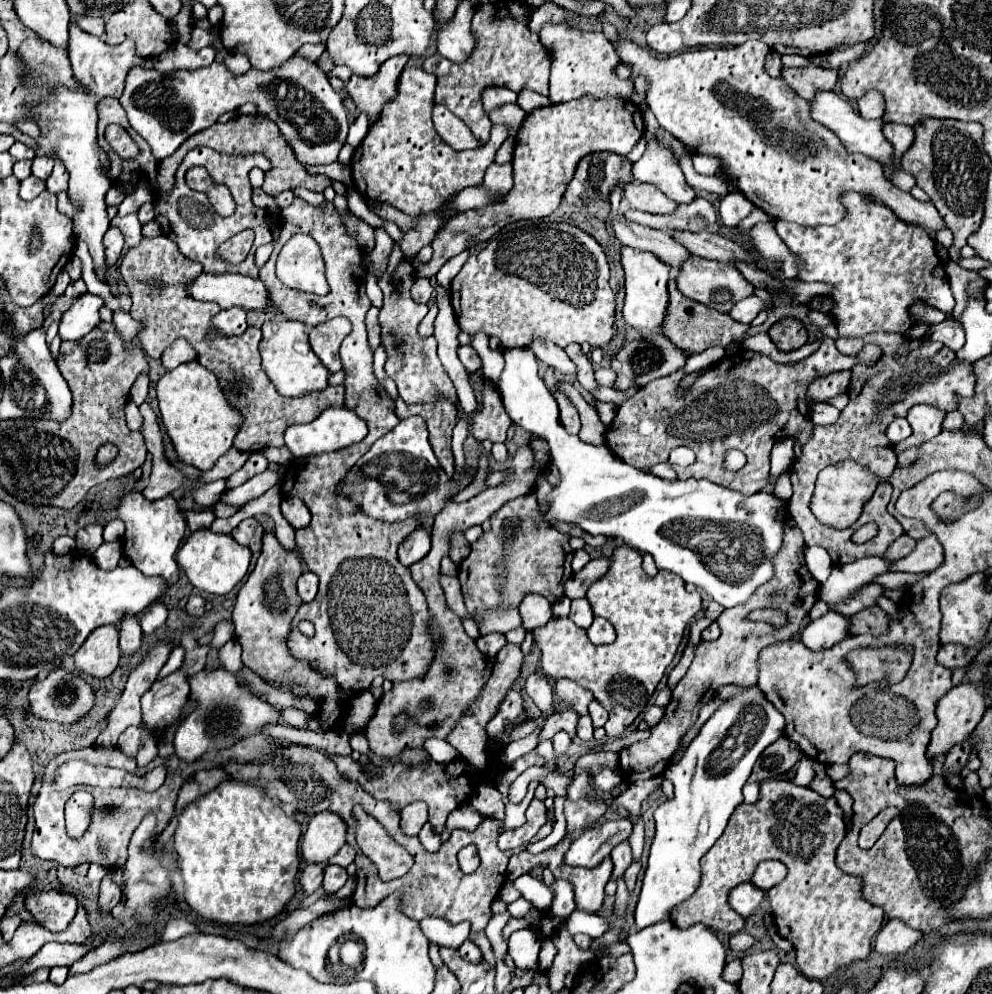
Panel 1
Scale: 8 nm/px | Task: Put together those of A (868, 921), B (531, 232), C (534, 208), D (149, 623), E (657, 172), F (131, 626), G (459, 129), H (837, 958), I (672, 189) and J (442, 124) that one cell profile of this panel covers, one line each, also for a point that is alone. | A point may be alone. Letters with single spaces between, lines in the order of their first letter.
A H
B
C
D
E I
F
G J

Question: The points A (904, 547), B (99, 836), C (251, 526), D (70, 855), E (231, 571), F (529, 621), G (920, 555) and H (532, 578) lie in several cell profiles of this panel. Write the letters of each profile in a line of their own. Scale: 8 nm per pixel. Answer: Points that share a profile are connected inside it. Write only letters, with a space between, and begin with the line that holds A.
A
B D
C
E
F
G
H

